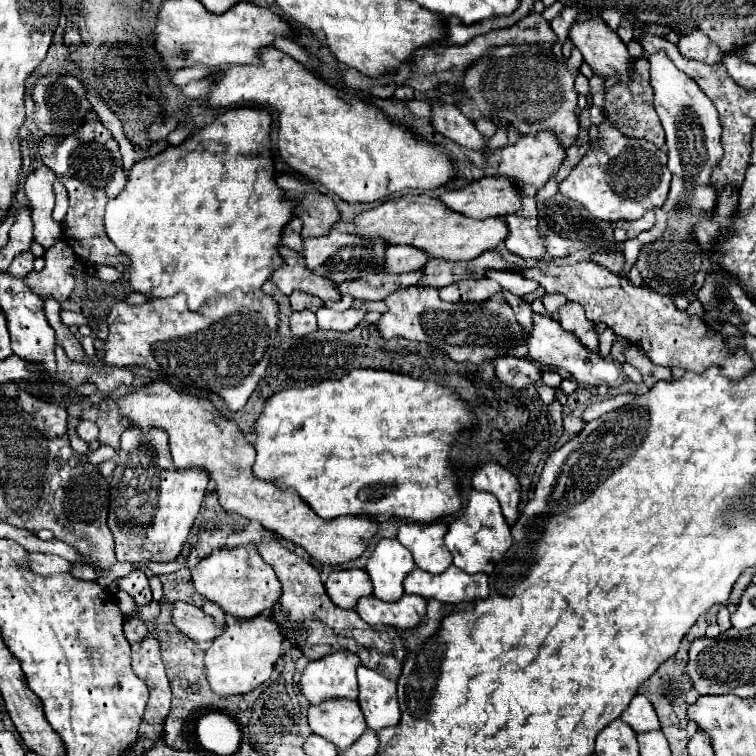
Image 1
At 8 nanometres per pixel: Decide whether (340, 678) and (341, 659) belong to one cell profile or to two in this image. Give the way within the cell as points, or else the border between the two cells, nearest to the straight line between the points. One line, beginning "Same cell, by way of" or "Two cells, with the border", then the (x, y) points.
Same cell, by way of (342, 669)

